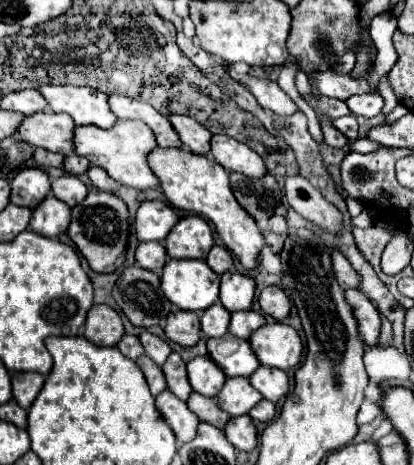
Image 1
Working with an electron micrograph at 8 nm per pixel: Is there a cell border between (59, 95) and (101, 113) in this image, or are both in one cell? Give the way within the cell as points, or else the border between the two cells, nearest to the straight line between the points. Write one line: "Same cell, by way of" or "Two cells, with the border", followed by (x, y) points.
Same cell, by way of (80, 102)

